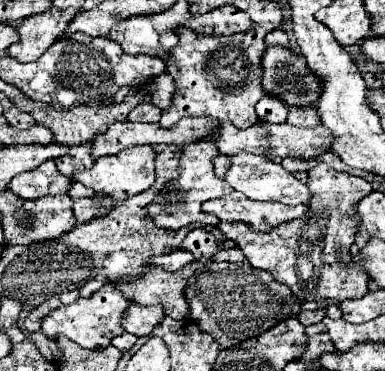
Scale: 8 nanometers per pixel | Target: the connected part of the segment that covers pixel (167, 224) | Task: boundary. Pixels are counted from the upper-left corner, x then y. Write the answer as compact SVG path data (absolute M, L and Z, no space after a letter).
M218 128L212 132L212 136L202 138L198 142L190 142L180 146L180 164L178 164L178 178L170 180L164 184L164 188L158 192L156 202L148 206L148 218L152 218L154 226L160 226L164 230L180 230L186 228L192 222L204 222L210 226L218 224L216 216L204 214L200 210L202 202L212 200L212 198L222 198L232 192L232 188L214 174L214 158L220 156L218 146Z

